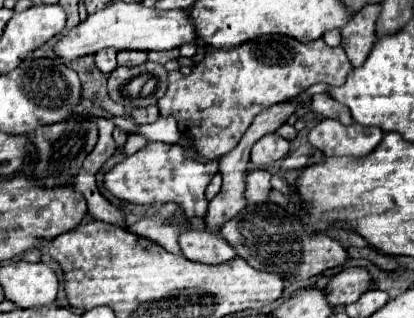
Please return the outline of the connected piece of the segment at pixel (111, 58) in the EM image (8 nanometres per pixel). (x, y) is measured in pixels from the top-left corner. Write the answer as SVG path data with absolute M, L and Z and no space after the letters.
M104 48L104 50L100 50L96 56L96 66L98 66L98 70L102 70L104 74L110 74L118 64L116 64L116 50L112 50L112 48Z

